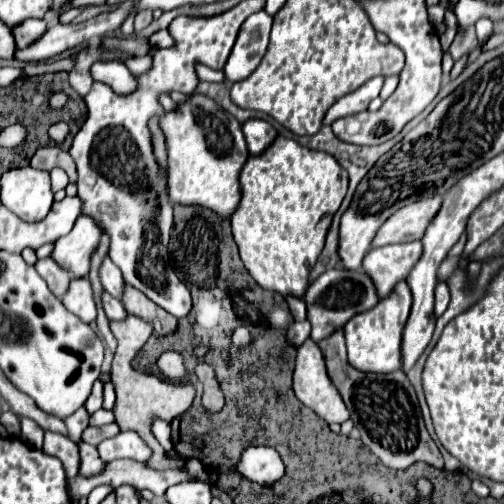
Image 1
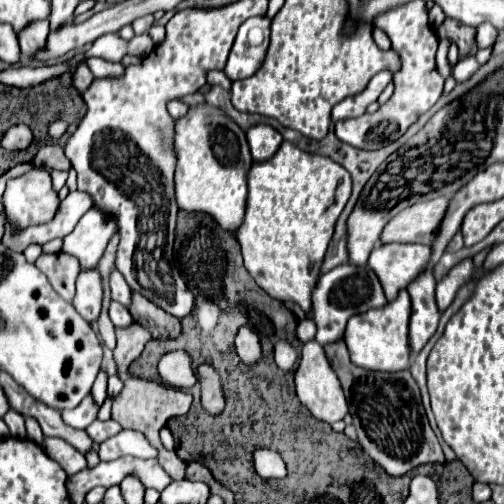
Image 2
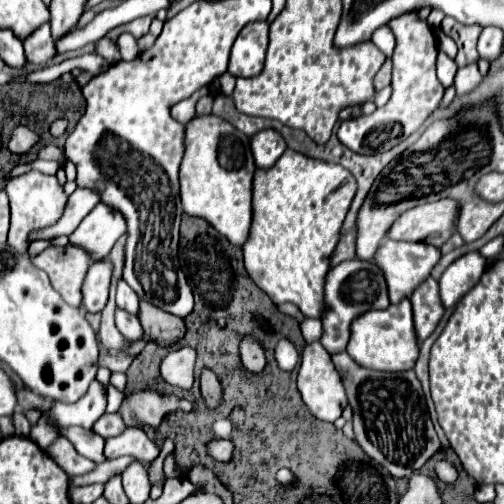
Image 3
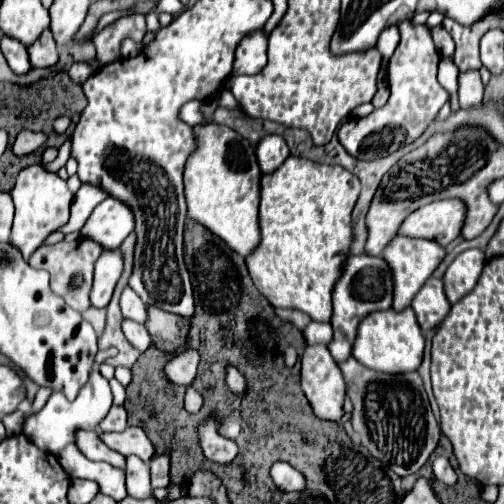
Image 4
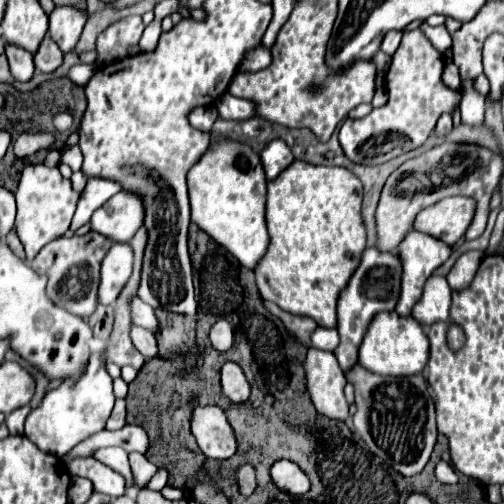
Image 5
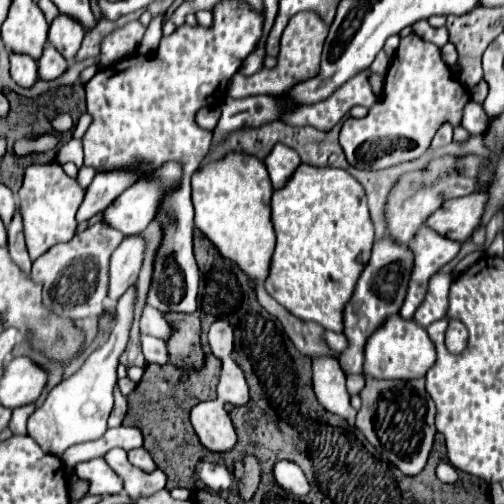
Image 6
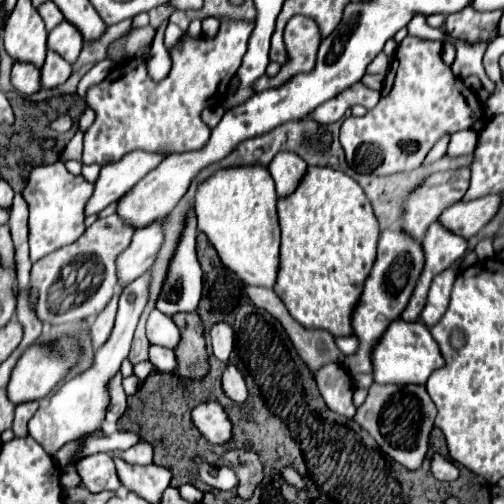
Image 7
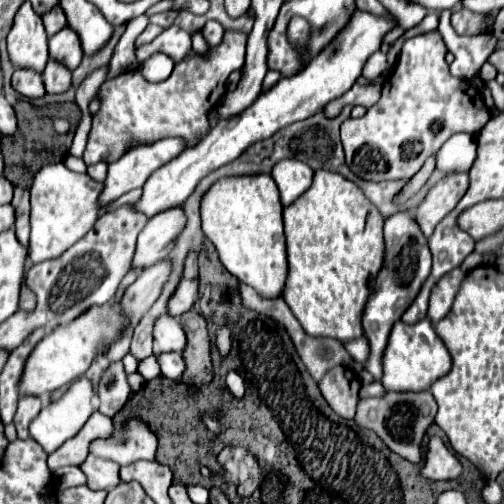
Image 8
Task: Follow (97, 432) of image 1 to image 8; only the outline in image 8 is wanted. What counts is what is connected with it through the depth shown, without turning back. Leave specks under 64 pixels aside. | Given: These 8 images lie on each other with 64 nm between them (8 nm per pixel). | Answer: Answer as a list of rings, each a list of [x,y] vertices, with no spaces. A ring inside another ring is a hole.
[[[112,362],[98,384],[98,398],[100,398],[100,412],[106,416],[114,416],[130,396],[128,374],[124,372],[122,362]]]

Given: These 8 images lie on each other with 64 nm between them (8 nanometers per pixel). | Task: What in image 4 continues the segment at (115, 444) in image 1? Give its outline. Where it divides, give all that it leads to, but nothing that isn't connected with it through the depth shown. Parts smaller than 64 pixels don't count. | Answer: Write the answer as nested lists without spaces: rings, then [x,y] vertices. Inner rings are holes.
[[[128,426],[124,432],[100,432],[100,440],[112,448],[118,450],[124,456],[136,454],[140,456],[144,462],[148,462],[152,458],[152,442],[148,440],[146,432],[138,426]]]

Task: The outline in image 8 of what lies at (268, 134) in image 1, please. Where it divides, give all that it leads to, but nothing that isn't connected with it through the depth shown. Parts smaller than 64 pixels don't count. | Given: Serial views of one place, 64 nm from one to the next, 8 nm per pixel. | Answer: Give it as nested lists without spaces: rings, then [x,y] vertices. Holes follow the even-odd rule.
[[[282,160],[272,170],[272,178],[278,184],[282,204],[288,206],[294,204],[312,186],[314,170],[298,160]]]

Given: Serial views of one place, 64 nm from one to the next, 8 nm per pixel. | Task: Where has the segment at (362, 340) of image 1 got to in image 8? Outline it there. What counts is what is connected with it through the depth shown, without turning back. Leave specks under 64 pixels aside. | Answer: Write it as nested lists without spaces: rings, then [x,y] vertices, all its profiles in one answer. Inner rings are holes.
[[[430,318],[420,320],[418,324],[404,324],[398,320],[392,328],[388,348],[384,352],[384,376],[382,384],[392,392],[424,392],[436,380],[444,378],[452,370],[452,356],[436,334]]]

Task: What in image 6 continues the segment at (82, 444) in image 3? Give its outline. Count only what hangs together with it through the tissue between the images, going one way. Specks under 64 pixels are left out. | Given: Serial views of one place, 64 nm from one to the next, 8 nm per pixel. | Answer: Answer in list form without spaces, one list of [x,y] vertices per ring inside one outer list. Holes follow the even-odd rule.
[[[114,448],[104,458],[112,466],[112,470],[122,478],[124,490],[128,492],[130,498],[136,498],[136,500],[144,498],[144,496],[148,498],[148,496],[160,492],[166,486],[168,478],[162,470],[142,472],[140,468],[134,468],[126,458],[126,450]]]

